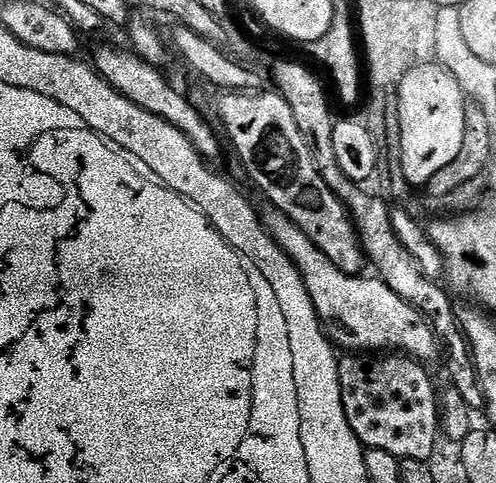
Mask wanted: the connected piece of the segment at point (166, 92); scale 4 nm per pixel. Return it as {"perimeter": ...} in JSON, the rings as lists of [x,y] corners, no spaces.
{"perimeter":[[[100,48],[96,52],[94,68],[106,84],[110,85],[118,94],[122,94],[122,98],[134,102],[134,106],[138,106],[144,112],[149,112],[166,122],[170,122],[170,126],[177,128],[191,142],[192,149],[199,156],[203,156],[205,161],[213,162],[212,160],[219,158],[221,137],[215,136],[207,122],[200,117],[199,112],[160,73],[163,71],[157,65],[147,64],[143,58],[131,50],[123,52],[120,48]]]}

